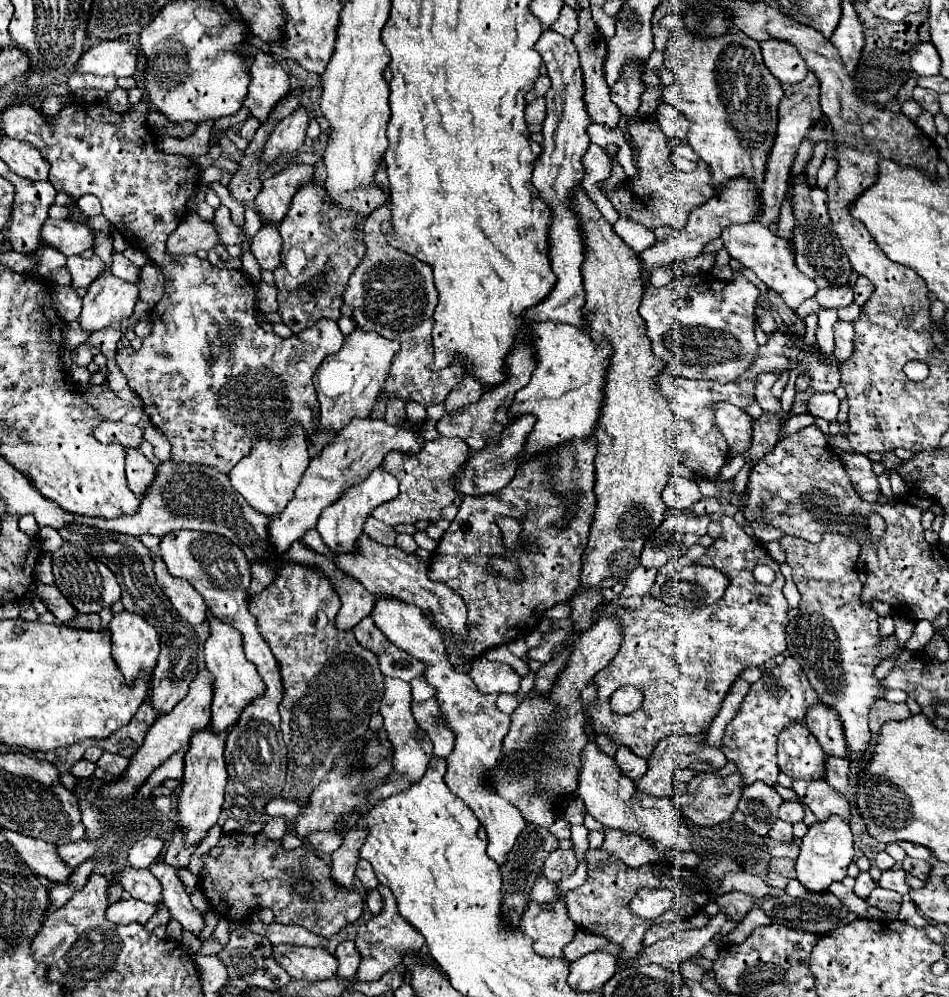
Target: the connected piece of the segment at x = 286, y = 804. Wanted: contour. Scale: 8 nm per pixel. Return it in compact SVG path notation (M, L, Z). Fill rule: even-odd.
M281 796L269 801L265 810L271 817L278 817L280 815L286 817L289 821L296 820L296 817L300 814L298 803L293 800L285 800Z

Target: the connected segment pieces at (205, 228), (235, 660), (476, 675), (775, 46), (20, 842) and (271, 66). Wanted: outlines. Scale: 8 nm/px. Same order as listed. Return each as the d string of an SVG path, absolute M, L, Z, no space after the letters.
M188 213L178 229L168 237L168 255L178 257L186 253L196 253L200 249L208 251L220 245L214 221L202 221L198 215Z
M210 617L210 629L212 635L206 641L206 667L208 671L216 677L214 681L214 701L212 701L212 723L210 727L214 729L214 733L224 733L228 729L234 727L234 723L240 719L240 713L244 711L244 707L248 707L254 699L258 699L260 695L264 695L264 681L258 675L256 667L252 663L248 663L248 659L244 657L244 649L242 649L242 639L240 633L236 629L232 629L230 625L218 621L216 617Z
M480 657L472 663L472 669L470 669L470 677L474 679L476 687L482 691L482 693L514 693L520 689L520 675L506 663L500 663L500 661L488 661L486 657Z
M770 39L760 45L762 45L764 65L780 83L792 85L792 83L800 83L806 77L808 67L800 57L800 53L796 53L796 49L790 43Z
M6 829L4 835L36 875L46 877L52 883L66 883L68 877L74 873L74 869L64 865L64 861L60 859L56 845L40 839L24 837L20 833L6 831Z
M248 45L246 51L252 51L252 81L244 105L250 109L250 115L264 123L270 111L290 93L290 77L272 55L264 55L254 45Z

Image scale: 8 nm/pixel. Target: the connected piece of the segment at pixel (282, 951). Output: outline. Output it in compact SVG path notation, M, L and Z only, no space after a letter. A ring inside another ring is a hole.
M274 945L276 963L290 973L292 979L324 981L336 975L338 961L322 947Z

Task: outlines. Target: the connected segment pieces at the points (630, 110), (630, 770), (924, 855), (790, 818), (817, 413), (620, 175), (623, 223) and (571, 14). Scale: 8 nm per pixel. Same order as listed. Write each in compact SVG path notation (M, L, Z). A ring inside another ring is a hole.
M628 65L622 73L622 79L612 85L610 99L616 103L620 113L634 121L638 119L638 107L640 107L640 95L644 91L644 85L640 85L640 69L636 65Z
M618 747L614 761L616 761L620 773L622 773L624 777L634 779L634 781L636 781L640 775L644 775L644 773L646 773L646 767L648 767L644 759L640 759L638 755L634 755L634 753L632 753L630 749L626 749L626 747Z
M900 843L900 847L906 851L908 857L914 857L914 859L922 859L922 861L928 861L930 859L930 851L922 845L916 845L916 843Z
M784 801L780 805L780 819L788 821L788 823L800 823L804 817L804 809L800 803L796 801Z
M816 393L810 401L808 401L808 411L814 417L822 417L826 421L836 421L838 415L838 397L834 393Z
M612 161L612 173L610 173L610 177L608 177L608 179L604 179L604 181L602 181L602 187L606 187L606 189L602 189L602 193L606 193L606 191L614 189L614 187L616 187L616 185L620 185L624 179L628 179L628 177L626 177L626 173L624 173L622 165L620 165L618 161Z
M618 217L618 221L614 223L614 231L638 253L644 251L648 245L654 245L654 233L650 229L644 229L642 225L638 225L632 219L626 217Z
M562 7L560 11L560 17L556 21L556 25L552 25L552 29L564 37L572 37L578 29L578 17L576 17L576 11L570 9L570 7Z

